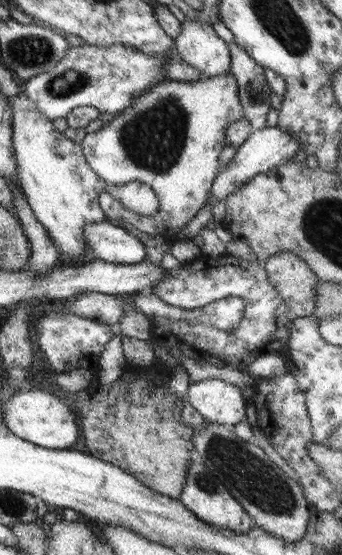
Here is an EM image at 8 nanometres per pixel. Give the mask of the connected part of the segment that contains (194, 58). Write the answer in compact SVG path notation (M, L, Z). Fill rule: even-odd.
M186 18L182 31L175 38L180 59L203 77L213 78L230 72L231 57L228 44L218 37L211 24L200 19Z

